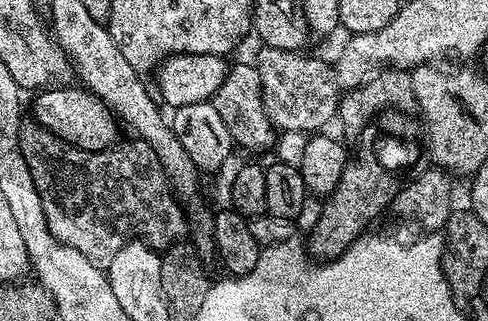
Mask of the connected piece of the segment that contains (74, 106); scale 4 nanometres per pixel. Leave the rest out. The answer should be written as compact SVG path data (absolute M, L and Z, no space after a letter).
M63 84L58 88L44 88L34 95L34 121L77 148L94 154L106 151L110 147L107 145L119 134L120 123L117 121L116 115L110 106L106 106L96 94L91 93L82 85L67 85Z

